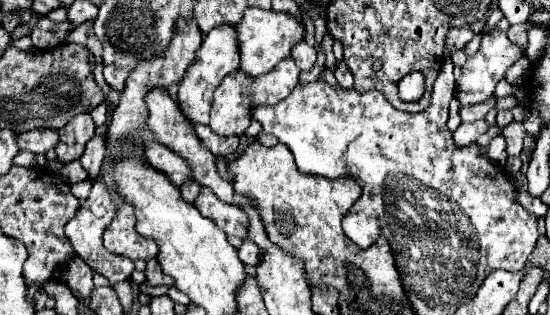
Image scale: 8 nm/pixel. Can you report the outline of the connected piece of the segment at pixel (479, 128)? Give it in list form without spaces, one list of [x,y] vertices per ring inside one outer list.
[[[477,120],[477,122],[463,122],[455,132],[453,132],[453,140],[455,140],[455,146],[457,148],[463,148],[467,144],[475,144],[477,142],[477,136],[485,134],[487,132],[487,122],[483,120]]]

